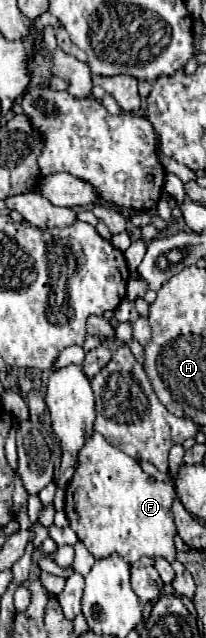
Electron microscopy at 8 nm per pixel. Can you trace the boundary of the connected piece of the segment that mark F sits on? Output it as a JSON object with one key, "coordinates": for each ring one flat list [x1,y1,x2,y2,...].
{"coordinates":[[94,433,84,449,80,451,80,465,76,467,74,477,66,487,66,515,60,511,54,517,58,527,66,527,70,521,70,529,78,535,78,539,88,547,88,551,96,559,104,559,112,553,118,553,128,564,137,562,142,557,164,557,169,563,176,560,174,535,176,525,172,517,172,501,176,497,174,485,170,481,160,483,146,475,138,461,128,457,124,451,112,447,100,433]]}

